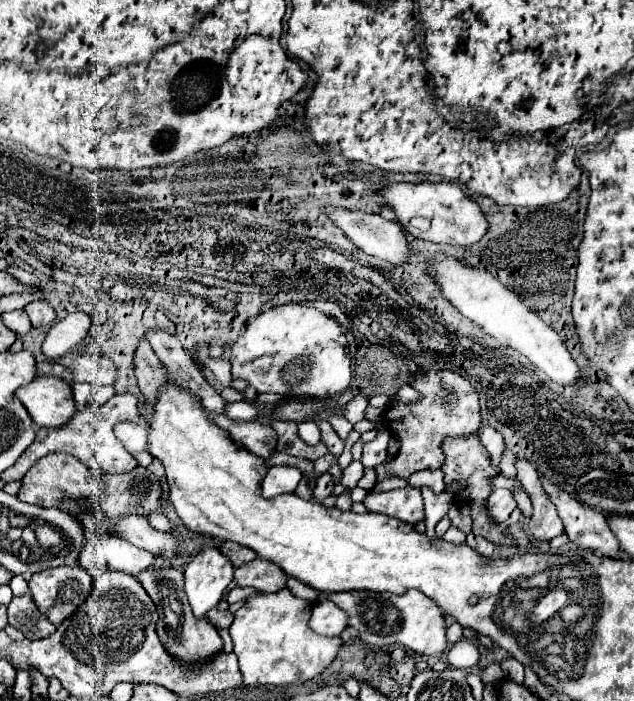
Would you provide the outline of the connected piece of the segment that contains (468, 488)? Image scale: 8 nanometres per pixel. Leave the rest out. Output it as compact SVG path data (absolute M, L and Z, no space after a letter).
M461 436L461 438L449 438L445 440L443 444L443 450L445 450L445 464L441 466L443 474L445 474L445 486L449 484L457 484L457 492L455 492L455 502L459 504L467 504L471 508L471 520L473 520L473 532L477 536L483 536L499 546L513 546L515 540L505 532L501 530L495 520L491 518L491 514L487 512L487 498L489 494L493 492L493 486L491 486L491 480L499 474L493 464L491 464L491 458L487 454L487 450L483 448L479 436Z

